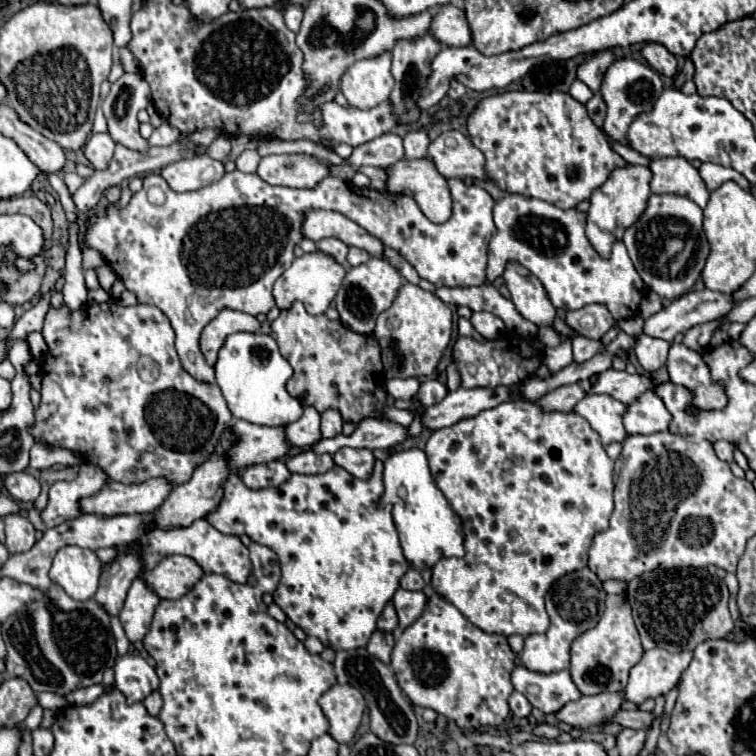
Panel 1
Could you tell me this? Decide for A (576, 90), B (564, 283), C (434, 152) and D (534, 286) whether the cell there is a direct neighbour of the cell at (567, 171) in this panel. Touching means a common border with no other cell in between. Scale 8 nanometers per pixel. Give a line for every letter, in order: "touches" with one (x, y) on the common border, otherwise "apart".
A: touches (576, 99)
B: touches (539, 199)
C: touches (482, 153)
D: apart

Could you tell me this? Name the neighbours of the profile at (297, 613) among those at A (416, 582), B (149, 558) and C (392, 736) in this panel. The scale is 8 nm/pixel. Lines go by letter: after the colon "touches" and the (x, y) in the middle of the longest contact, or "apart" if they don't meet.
A: touches (402, 576)
B: touches (218, 530)
C: touches (350, 649)

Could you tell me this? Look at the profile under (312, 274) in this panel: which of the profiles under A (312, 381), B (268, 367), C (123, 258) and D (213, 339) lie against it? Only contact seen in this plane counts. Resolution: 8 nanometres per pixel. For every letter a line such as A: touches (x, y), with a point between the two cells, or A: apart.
A: touches (304, 307)
B: apart
C: touches (277, 279)
D: apart

